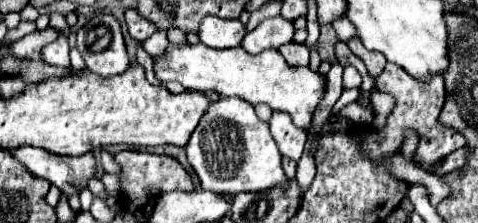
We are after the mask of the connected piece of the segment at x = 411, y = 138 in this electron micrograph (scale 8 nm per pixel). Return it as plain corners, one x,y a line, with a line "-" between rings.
411,129
407,130
406,139
402,147
402,156
407,160
411,160
418,143
419,137
417,134

